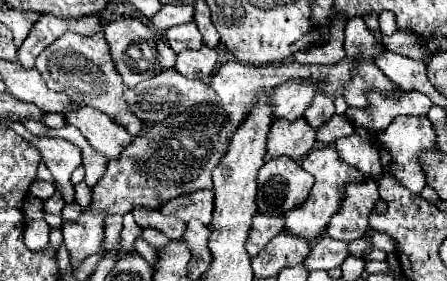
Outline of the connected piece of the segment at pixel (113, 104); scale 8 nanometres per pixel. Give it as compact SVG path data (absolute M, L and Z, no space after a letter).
M66 32L54 44L50 44L38 58L36 70L42 74L46 86L54 92L66 92L78 106L92 106L108 114L116 124L124 126L132 136L140 130L140 120L130 114L124 100L124 82L118 72L114 72L114 62L110 58L110 48L106 46L104 34L96 34L92 38L78 36L74 32Z

